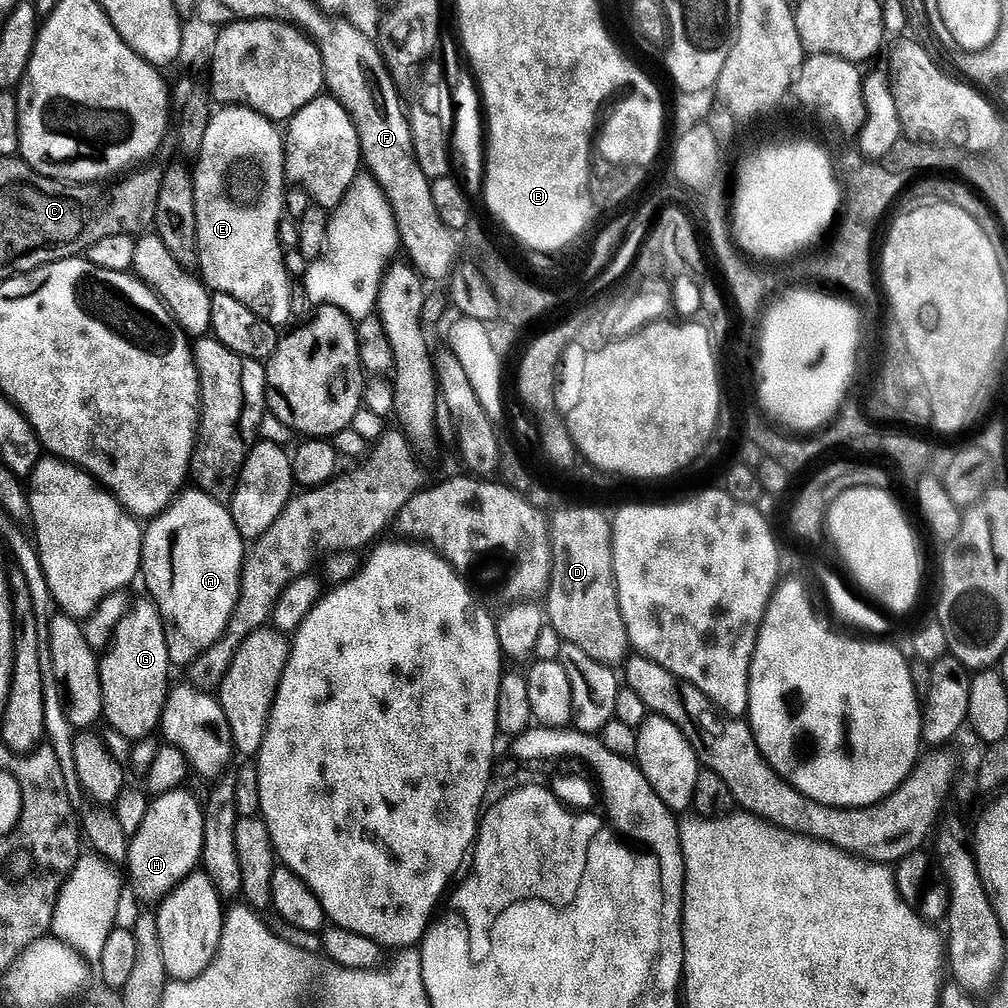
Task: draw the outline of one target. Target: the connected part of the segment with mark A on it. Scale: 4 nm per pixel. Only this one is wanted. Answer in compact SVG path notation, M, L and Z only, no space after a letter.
M197 488L181 491L162 515L153 517L147 523L140 543L142 578L147 595L156 603L167 625L169 658L173 665L190 666L195 658L222 637L239 598L247 547L229 507Z

